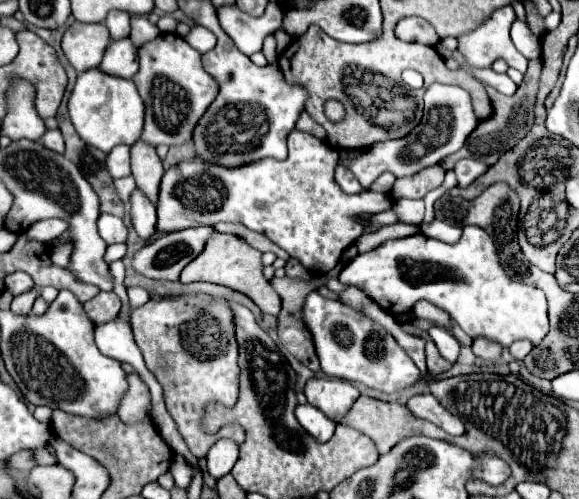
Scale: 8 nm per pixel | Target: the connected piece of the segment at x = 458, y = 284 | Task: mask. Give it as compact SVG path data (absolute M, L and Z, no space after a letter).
M464 227L462 237L456 243L442 243L438 239L430 239L422 233L384 241L380 247L356 255L340 273L340 281L358 281L354 287L364 291L370 299L374 299L384 311L390 315L410 313L418 301L427 300L442 311L446 311L472 339L484 337L492 343L508 347L514 341L528 339L532 345L538 345L548 333L548 315L546 315L546 297L540 289L522 285L520 281L512 281L498 259L498 249L492 237L480 227Z

